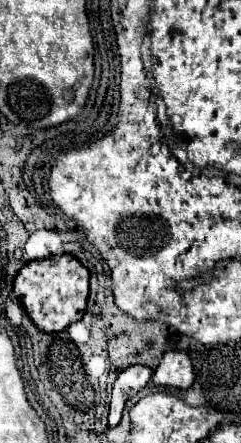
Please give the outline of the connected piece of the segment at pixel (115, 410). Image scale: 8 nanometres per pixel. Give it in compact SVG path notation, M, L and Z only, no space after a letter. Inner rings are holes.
M131 365L125 371L119 373L115 385L113 385L113 395L111 395L111 407L109 407L109 425L115 427L121 421L121 413L125 409L127 399L131 399L135 393L139 393L147 381L151 379L153 369L147 365Z

